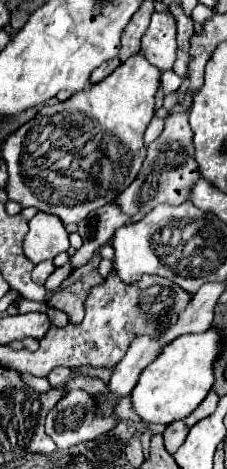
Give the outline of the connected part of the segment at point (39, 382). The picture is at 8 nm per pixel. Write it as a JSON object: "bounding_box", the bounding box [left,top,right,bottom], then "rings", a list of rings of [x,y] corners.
{"bounding_box":[23,374,51,392],"rings":[[[23,374],[23,380],[25,380],[31,388],[35,388],[37,392],[47,392],[47,390],[51,388],[51,384],[47,382],[47,378],[35,378],[35,376],[31,376],[31,374]]]}

